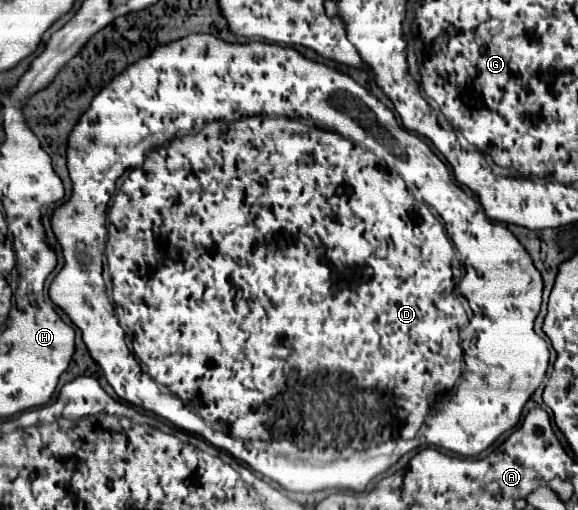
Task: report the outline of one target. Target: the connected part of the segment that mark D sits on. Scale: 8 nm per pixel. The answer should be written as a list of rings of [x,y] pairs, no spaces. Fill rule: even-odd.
[[[198,33],[198,35],[188,35],[188,37],[184,37],[184,39],[178,39],[178,41],[172,41],[172,43],[168,43],[168,45],[162,45],[162,47],[158,47],[158,49],[154,49],[154,51],[152,51],[152,55],[150,55],[150,57],[144,57],[144,59],[140,59],[140,61],[136,61],[136,63],[134,63],[134,65],[130,65],[130,67],[128,67],[128,69],[126,69],[126,71],[124,71],[124,73],[120,73],[120,75],[118,75],[118,77],[116,77],[116,79],[112,79],[112,83],[108,83],[108,85],[106,85],[106,87],[104,87],[104,89],[102,89],[102,91],[100,91],[100,93],[98,93],[98,95],[96,95],[96,97],[94,97],[94,101],[92,101],[92,105],[90,105],[90,109],[88,109],[88,111],[86,111],[86,113],[84,113],[84,115],[82,115],[82,117],[80,117],[80,121],[78,121],[78,125],[76,125],[76,127],[74,127],[74,131],[72,131],[72,135],[70,135],[70,141],[68,141],[68,171],[70,171],[70,179],[72,179],[72,185],[74,185],[74,191],[72,191],[72,199],[70,199],[70,201],[68,201],[68,203],[64,203],[64,205],[60,205],[60,207],[56,207],[56,211],[54,211],[54,215],[52,215],[52,231],[54,231],[54,235],[56,235],[56,239],[58,239],[58,243],[60,243],[60,247],[62,247],[62,253],[64,253],[64,259],[66,259],[66,263],[64,263],[64,267],[62,267],[62,271],[60,271],[60,273],[58,273],[58,275],[56,275],[56,279],[54,279],[54,281],[52,281],[52,285],[50,285],[50,299],[52,299],[52,303],[54,303],[54,305],[58,305],[58,307],[60,307],[60,309],[62,309],[62,311],[64,311],[64,313],[66,313],[66,315],[68,315],[68,317],[70,317],[70,321],[72,321],[72,323],[74,323],[74,325],[76,325],[76,327],[78,327],[78,329],[80,329],[80,331],[82,331],[82,339],[84,339],[84,343],[86,343],[86,347],[88,347],[88,351],[90,351],[90,355],[92,355],[92,359],[94,359],[94,361],[96,361],[96,363],[98,363],[98,365],[100,365],[100,367],[102,367],[102,371],[104,371],[104,375],[106,375],[106,379],[108,379],[108,383],[110,383],[110,385],[112,385],[112,387],[114,387],[114,391],[116,391],[116,395],[118,395],[118,397],[120,397],[120,399],[124,399],[124,401],[128,401],[128,403],[130,403],[130,405],[136,405],[136,407],[142,407],[142,409],[146,409],[146,411],[152,411],[152,413],[156,413],[156,415],[160,415],[160,417],[164,417],[164,419],[166,419],[166,421],[170,421],[170,423],[172,423],[172,425],[176,425],[176,427],[178,427],[178,429],[184,429],[184,431],[188,431],[188,433],[196,433],[196,435],[200,435],[200,437],[204,437],[204,439],[206,439],[206,441],[208,441],[208,443],[212,443],[212,445],[214,445],[214,447],[218,447],[218,449],[224,449],[224,451],[228,451],[228,453],[230,453],[230,455],[232,455],[232,457],[236,457],[236,459],[240,459],[240,461],[244,461],[244,463],[248,463],[248,465],[250,465],[250,467],[252,467],[252,469],[254,469],[254,471],[258,471],[258,473],[260,473],[260,475],[264,475],[264,477],[268,477],[268,479],[272,479],[272,481],[276,481],[276,483],[280,483],[280,485],[282,485],[282,487],[284,487],[284,489],[286,489],[286,491],[300,491],[300,493],[314,493],[314,491],[322,491],[322,489],[328,489],[328,487],[332,487],[332,489],[350,489],[350,490],[341,490],[341,491],[338,491],[338,492],[336,492],[336,493],[353,493],[353,492],[352,492],[352,491],[364,491],[364,489],[366,489],[366,485],[368,485],[368,483],[370,483],[370,481],[372,481],[372,479],[374,479],[374,477],[376,477],[376,475],[380,475],[380,473],[384,473],[384,471],[386,471],[386,469],[388,469],[388,467],[390,467],[390,465],[394,465],[394,463],[396,463],[396,461],[398,461],[398,459],[400,459],[400,457],[402,457],[402,455],[404,455],[404,453],[408,453],[408,451],[412,451],[412,449],[414,449],[414,447],[422,447],[422,445],[434,445],[434,447],[440,447],[440,449],[446,449],[446,451],[452,451],[452,453],[458,453],[458,455],[462,455],[462,457],[478,457],[478,455],[480,455],[480,453],[482,453],[482,451],[484,451],[484,449],[488,449],[488,447],[490,447],[490,445],[492,445],[492,443],[494,443],[494,441],[496,441],[496,439],[498,439],[498,437],[500,437],[500,435],[502,435],[502,433],[504,433],[504,431],[508,431],[508,429],[512,429],[512,427],[514,427],[514,425],[516,425],[516,423],[518,423],[518,421],[520,421],[520,415],[522,415],[522,409],[524,409],[524,405],[526,405],[526,401],[528,401],[528,399],[530,399],[530,395],[532,395],[532,393],[534,393],[534,391],[536,391],[536,387],[538,387],[538,385],[540,385],[540,383],[542,383],[542,381],[544,381],[544,377],[546,377],[546,371],[548,371],[548,359],[550,359],[550,351],[548,351],[548,345],[546,345],[546,341],[544,341],[544,339],[542,339],[542,337],[540,337],[540,335],[538,335],[538,333],[536,333],[536,331],[534,331],[534,321],[536,321],[536,317],[538,317],[538,313],[540,313],[540,305],[542,305],[542,275],[540,275],[540,271],[538,271],[538,269],[536,269],[536,267],[534,267],[534,263],[532,263],[532,259],[530,259],[530,255],[528,255],[528,251],[526,251],[526,249],[524,249],[524,247],[522,247],[522,245],[520,245],[520,241],[518,241],[518,239],[516,239],[516,237],[514,237],[514,235],[512,235],[512,233],[510,233],[510,231],[508,231],[508,229],[506,229],[506,227],[504,227],[504,223],[498,223],[498,221],[492,221],[492,219],[488,219],[488,217],[486,217],[486,215],[484,215],[484,211],[482,211],[482,207],[480,207],[480,203],[478,203],[478,199],[476,199],[476,197],[472,197],[472,195],[470,195],[470,193],[466,193],[466,191],[464,191],[464,189],[462,189],[462,187],[458,187],[458,185],[456,185],[456,183],[454,183],[454,181],[452,181],[452,177],[450,177],[450,173],[448,173],[448,169],[446,169],[446,165],[444,165],[444,163],[442,163],[442,161],[440,161],[440,159],[438,159],[438,157],[436,157],[436,153],[434,153],[434,151],[432,151],[432,149],[430,149],[430,147],[428,147],[428,145],[426,145],[426,143],[424,143],[424,141],[422,141],[422,137],[418,137],[418,135],[416,135],[416,133],[410,133],[410,131],[406,131],[406,129],[404,129],[404,127],[402,127],[402,125],[400,125],[400,121],[398,121],[398,119],[396,119],[396,117],[394,117],[394,113],[392,113],[392,111],[390,111],[390,109],[388,109],[388,107],[386,107],[386,105],[384,105],[384,103],[382,103],[382,101],[380,101],[380,99],[378,99],[378,97],[374,97],[374,95],[372,95],[372,93],[368,93],[368,91],[366,91],[366,89],[364,89],[364,87],[362,87],[362,85],[358,85],[358,83],[356,83],[356,81],[354,81],[354,79],[352,79],[352,77],[350,77],[350,75],[346,75],[346,73],[340,73],[340,71],[336,71],[336,69],[332,69],[332,67],[328,67],[328,65],[324,65],[324,63],[316,63],[316,61],[310,61],[310,59],[306,59],[306,57],[302,57],[302,55],[300,55],[300,53],[298,53],[298,51],[296,51],[296,49],[292,49],[292,47],[282,47],[282,45],[276,45],[276,43],[274,43],[274,45],[270,45],[270,43],[262,43],[262,41],[258,41],[258,43],[246,43],[246,45],[240,45],[240,43],[226,43],[226,41],[222,41],[222,39],[216,39],[216,37],[214,37],[214,35],[200,35],[200,33]],[[118,177],[120,177],[120,179],[124,179],[124,181],[122,181],[122,183],[120,183],[120,185],[118,185],[118,181],[116,181],[116,179],[118,179]],[[106,239],[108,239],[108,271],[110,271],[110,277],[112,277],[112,299],[110,299],[110,297],[108,297],[108,293],[106,293],[106,283],[104,283],[104,277],[102,277],[102,255],[104,255],[104,247],[106,247]],[[462,297],[464,297],[464,299],[466,299],[466,301],[468,301],[468,305],[470,305],[470,309],[472,309],[472,319],[466,319],[466,311],[464,311],[464,307],[462,307]],[[440,407],[444,407],[444,411],[442,411],[442,413],[440,413],[440,417],[434,417],[434,421],[426,421],[426,425],[424,425],[424,419],[428,419],[428,413],[432,413],[432,411],[440,411]]]

